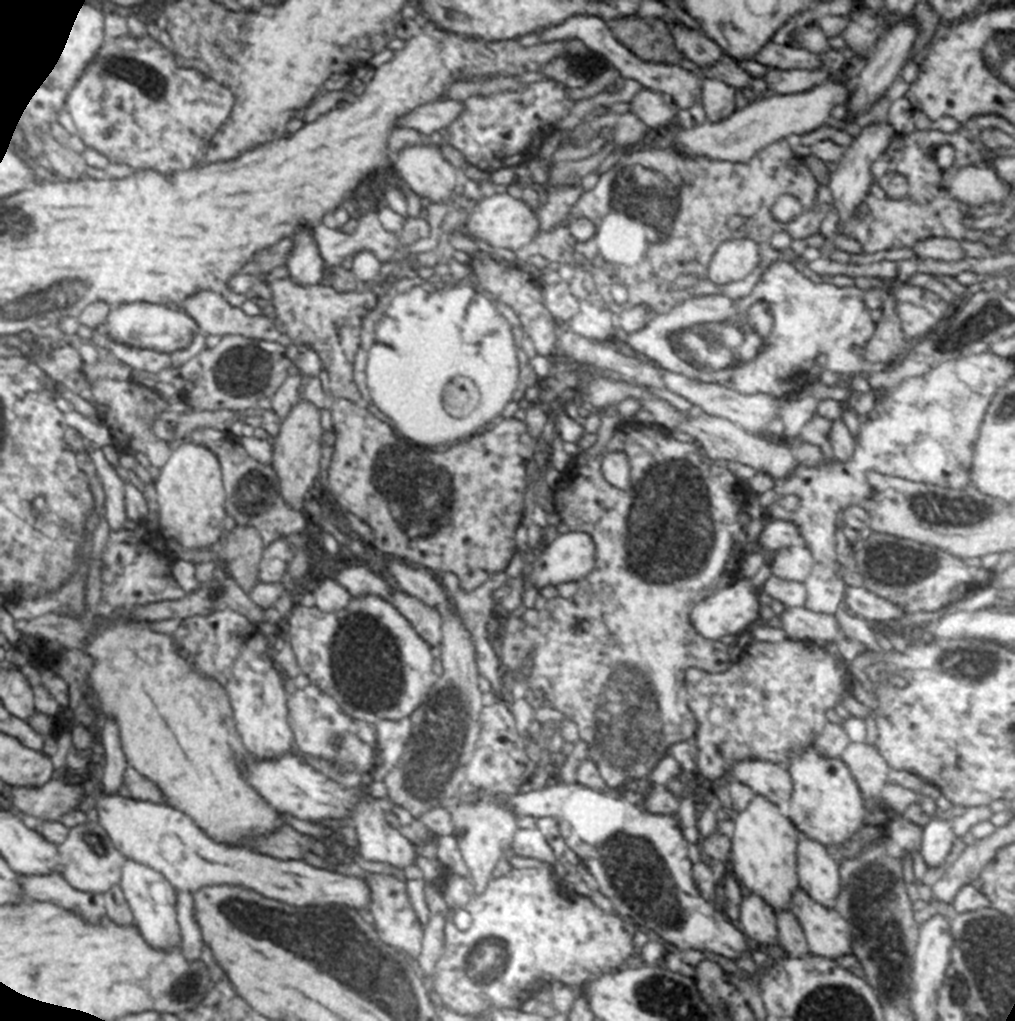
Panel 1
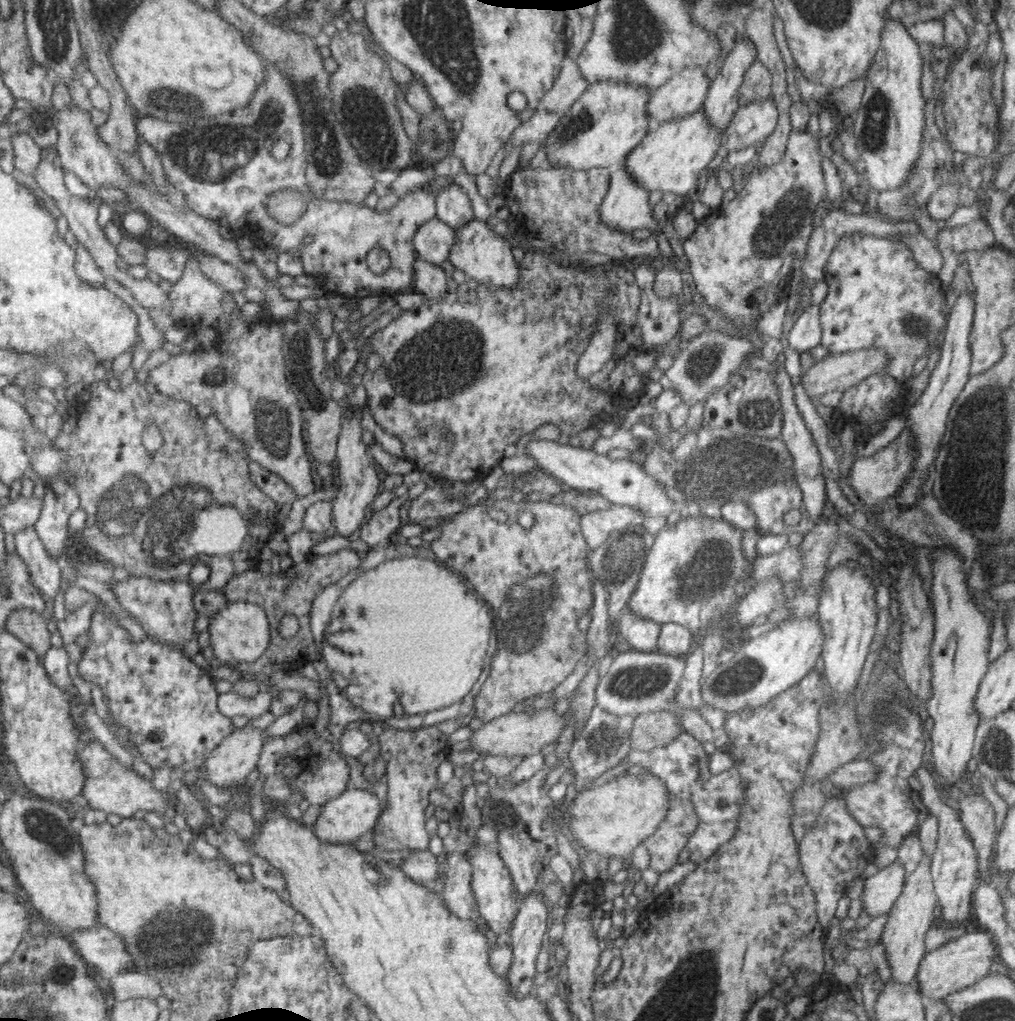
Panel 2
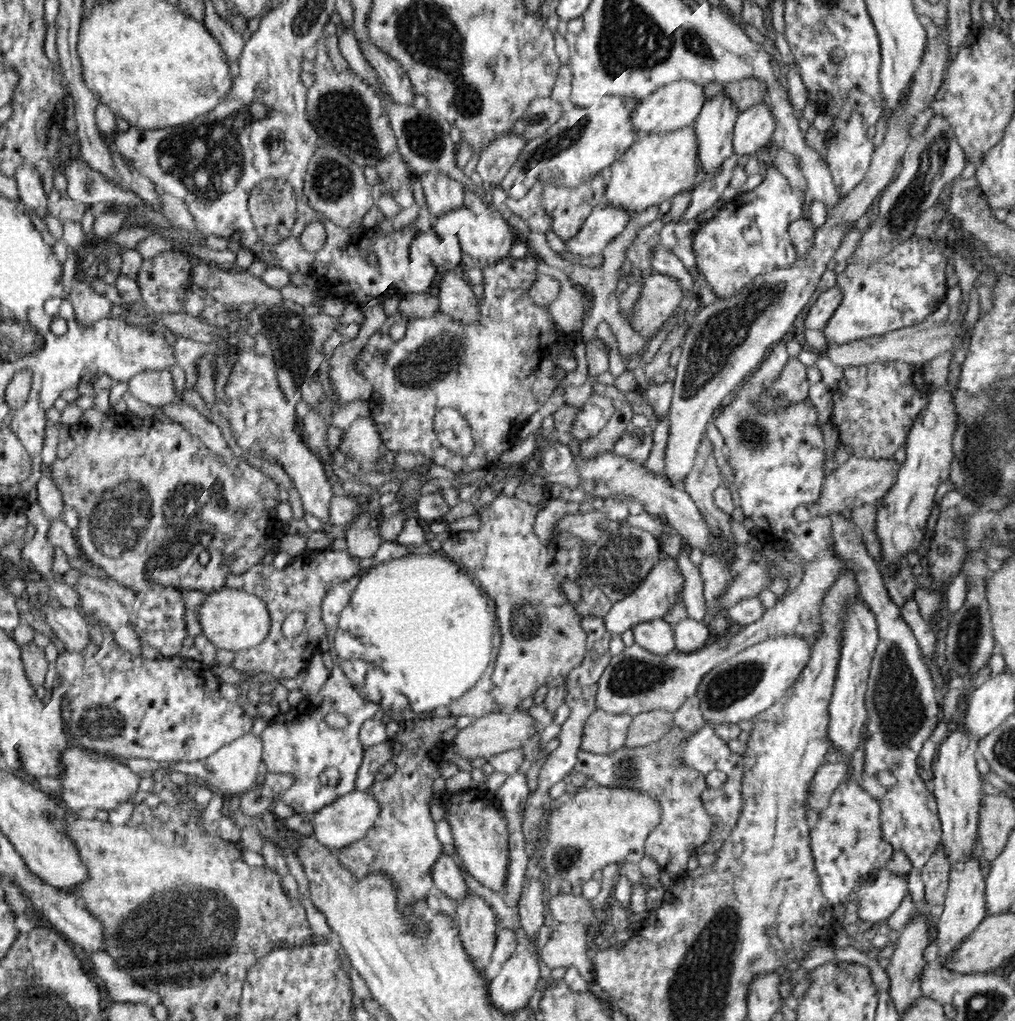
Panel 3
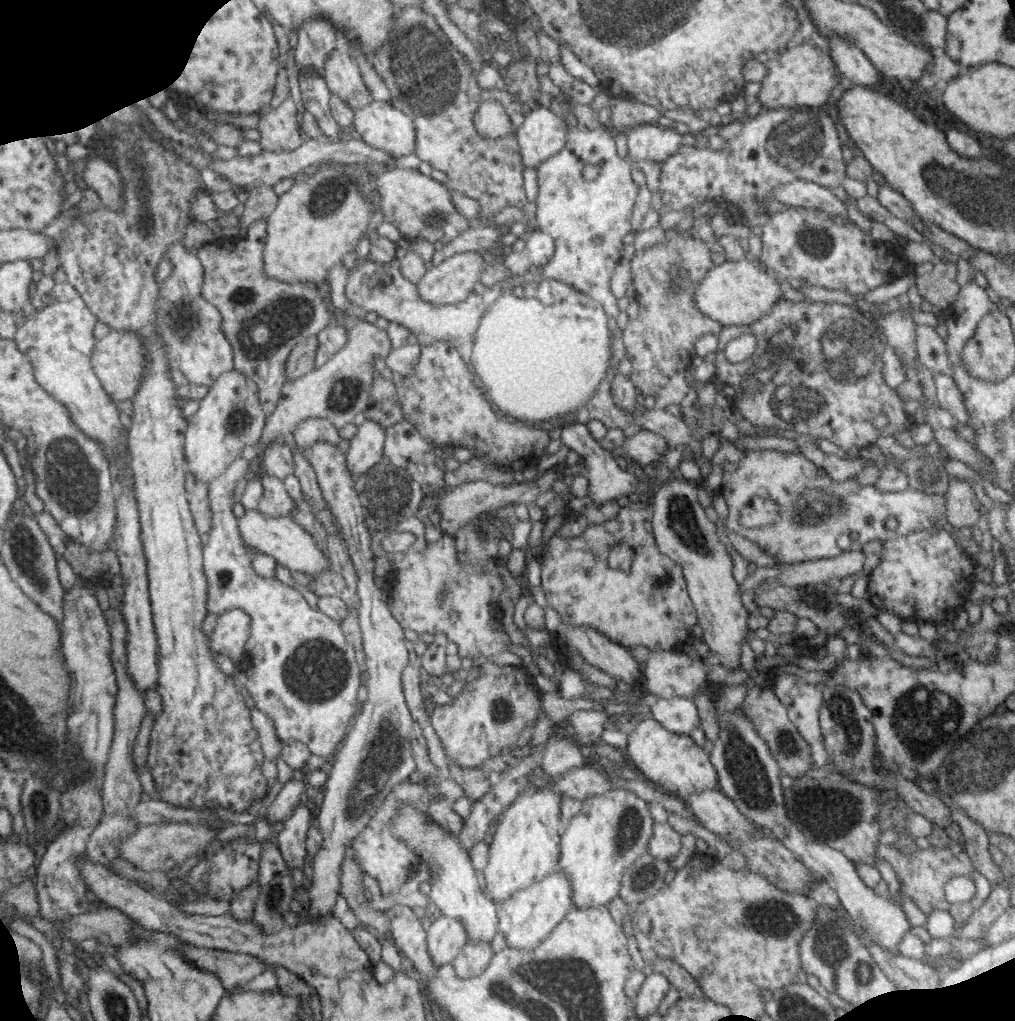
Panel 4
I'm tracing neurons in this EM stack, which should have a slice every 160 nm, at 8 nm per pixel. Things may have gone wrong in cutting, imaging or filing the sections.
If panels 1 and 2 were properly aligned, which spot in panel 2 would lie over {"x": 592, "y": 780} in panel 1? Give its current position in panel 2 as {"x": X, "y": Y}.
{"x": 712, "y": 315}

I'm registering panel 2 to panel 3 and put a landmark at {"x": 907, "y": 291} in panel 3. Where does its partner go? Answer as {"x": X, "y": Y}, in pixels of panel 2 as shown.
{"x": 902, "y": 300}

